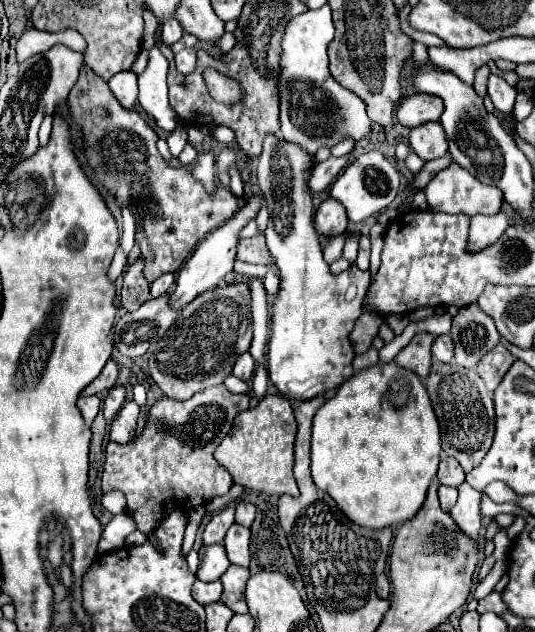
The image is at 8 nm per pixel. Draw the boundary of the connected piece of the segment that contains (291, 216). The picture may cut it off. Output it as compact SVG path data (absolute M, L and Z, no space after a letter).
M274 136L264 140L264 150L258 164L258 184L266 198L266 208L270 210L266 244L276 260L276 266L282 272L280 292L274 302L272 314L272 336L268 342L268 372L270 380L280 390L280 394L294 400L310 400L314 396L320 396L326 390L338 388L342 382L346 382L346 378L354 374L354 350L348 340L348 334L362 314L362 298L370 286L370 274L362 272L358 266L350 266L346 272L334 276L330 274L328 264L322 258L318 234L312 224L312 194L304 182L308 168L312 166L312 158L300 146L276 140Z

